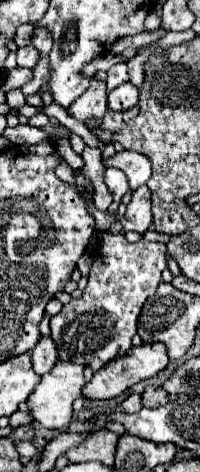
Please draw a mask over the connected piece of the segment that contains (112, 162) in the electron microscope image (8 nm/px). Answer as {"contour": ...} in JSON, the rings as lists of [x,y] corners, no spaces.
{"contour":[[[124,150],[124,152],[114,154],[112,158],[102,158],[102,164],[106,168],[108,166],[114,166],[114,168],[118,168],[118,170],[122,170],[126,174],[128,184],[130,184],[130,190],[122,196],[122,200],[120,200],[122,204],[128,204],[130,198],[132,198],[132,194],[134,194],[134,190],[138,186],[146,184],[148,178],[150,178],[150,162],[148,162],[146,156],[142,156],[138,152]]]}

